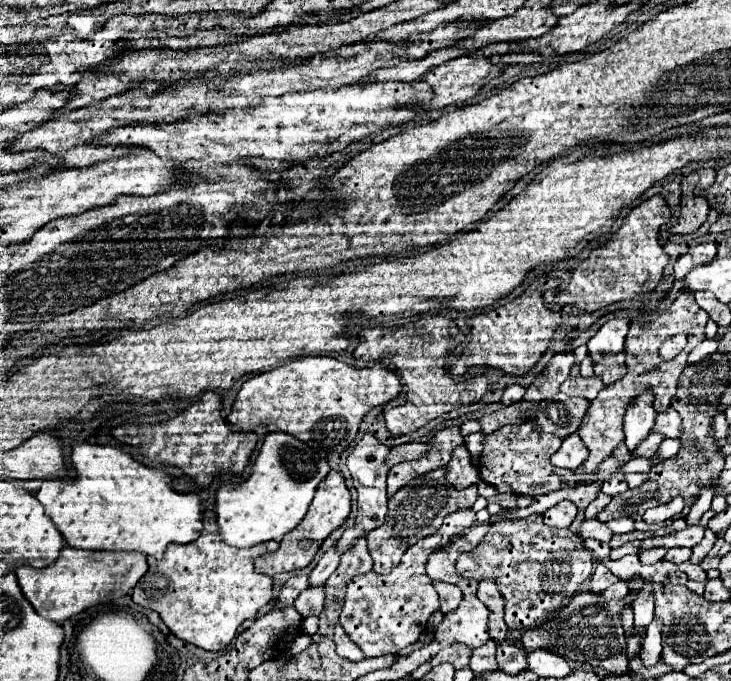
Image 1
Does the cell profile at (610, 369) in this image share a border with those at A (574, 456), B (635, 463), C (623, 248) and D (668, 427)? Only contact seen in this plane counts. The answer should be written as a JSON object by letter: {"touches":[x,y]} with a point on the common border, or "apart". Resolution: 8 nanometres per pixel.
{"A":"apart","B":"apart","C":"apart","D":"apart"}

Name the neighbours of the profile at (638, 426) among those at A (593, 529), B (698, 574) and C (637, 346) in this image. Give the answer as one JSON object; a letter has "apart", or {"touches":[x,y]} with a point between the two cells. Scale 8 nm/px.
{"A":"apart","B":"apart","C":{"touches":[626,411]}}

